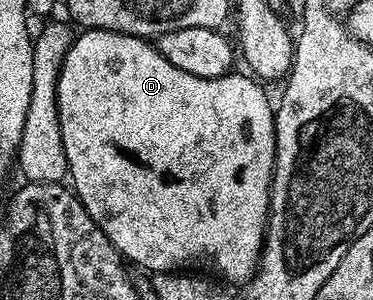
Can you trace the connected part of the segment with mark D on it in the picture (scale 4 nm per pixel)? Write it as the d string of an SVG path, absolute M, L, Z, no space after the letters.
M88 29L77 34L76 40L72 43L72 47L64 59L58 80L58 110L60 111L60 129L64 139L64 155L68 159L68 181L72 186L72 191L88 211L88 215L101 227L106 238L114 244L115 249L127 262L135 261L140 268L150 269L151 274L215 269L223 277L223 279L221 278L223 282L242 281L241 283L246 283L254 276L254 270L258 268L258 259L262 256L262 239L266 235L266 218L270 215L270 184L274 174L274 152L276 151L276 139L274 138L275 106L272 101L270 105L269 95L262 90L265 88L253 76L247 75L245 72L242 72L243 74L238 72L231 71L225 73L223 77L197 77L191 73L180 71L180 67L172 67L172 63L168 63L168 59L164 59L164 55L160 55L160 51L149 40L134 37L131 33L117 33L107 29Z

